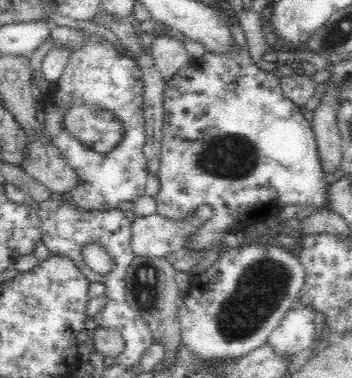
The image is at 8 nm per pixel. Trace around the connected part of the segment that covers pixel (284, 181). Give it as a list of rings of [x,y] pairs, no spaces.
[[[234,43],[228,53],[222,53],[222,55],[206,53],[198,60],[198,63],[184,65],[170,81],[165,82],[163,91],[161,160],[159,170],[157,171],[160,189],[154,197],[157,203],[157,214],[168,219],[186,219],[202,204],[211,205],[213,209],[212,215],[206,221],[203,221],[189,237],[184,253],[193,251],[202,252],[205,249],[212,250],[222,242],[224,235],[228,231],[247,234],[249,230],[255,227],[255,224],[265,222],[269,217],[276,216],[279,209],[283,208],[284,205],[309,205],[316,210],[325,208],[332,211],[330,202],[328,202],[328,196],[326,196],[326,187],[333,185],[334,180],[331,176],[324,176],[324,172],[322,172],[322,164],[320,164],[320,156],[318,156],[314,130],[311,123],[304,118],[300,106],[286,98],[282,88],[280,88],[281,77],[292,74],[297,67],[289,63],[278,63],[276,66],[265,66],[256,63],[251,59],[249,51],[242,49],[242,47]]]

